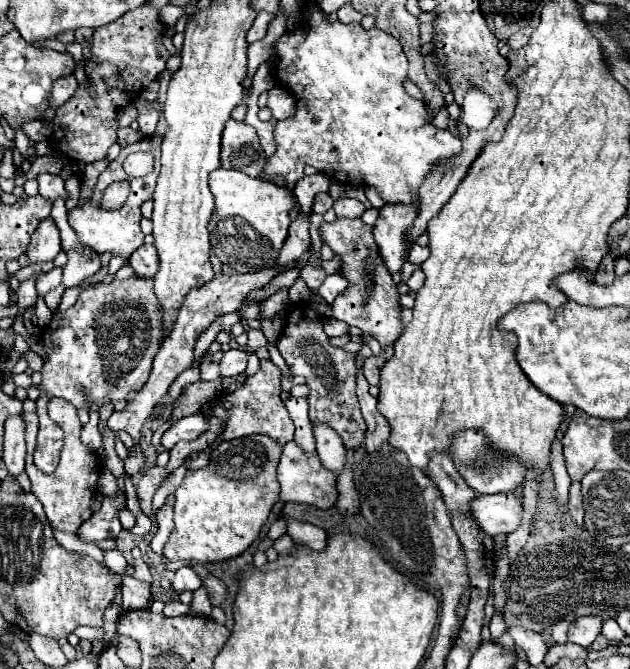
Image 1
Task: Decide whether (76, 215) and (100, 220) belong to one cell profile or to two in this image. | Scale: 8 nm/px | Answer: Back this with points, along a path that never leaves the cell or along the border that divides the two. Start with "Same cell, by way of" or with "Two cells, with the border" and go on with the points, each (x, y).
Same cell, by way of (90, 223)

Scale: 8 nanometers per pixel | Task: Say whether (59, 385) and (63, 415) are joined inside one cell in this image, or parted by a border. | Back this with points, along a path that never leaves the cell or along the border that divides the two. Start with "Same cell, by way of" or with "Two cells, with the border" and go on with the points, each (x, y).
Two cells, with the border (56, 469), (60, 464), (60, 451), (64, 446), (64, 432), (49, 416), (49, 400), (52, 397), (62, 398), (78, 409)

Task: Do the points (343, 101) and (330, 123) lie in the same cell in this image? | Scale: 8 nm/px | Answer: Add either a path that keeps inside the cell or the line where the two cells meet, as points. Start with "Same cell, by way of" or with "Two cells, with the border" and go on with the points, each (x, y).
Same cell, by way of (351, 116)

